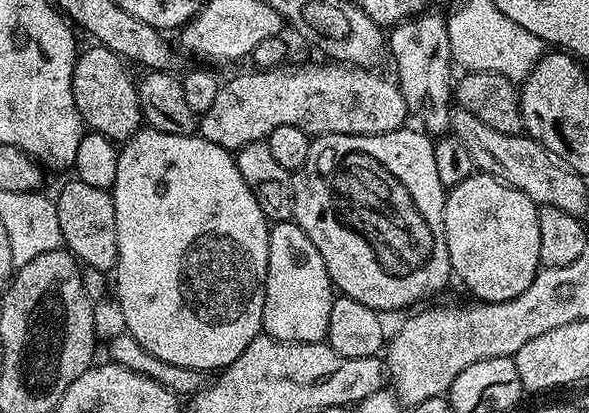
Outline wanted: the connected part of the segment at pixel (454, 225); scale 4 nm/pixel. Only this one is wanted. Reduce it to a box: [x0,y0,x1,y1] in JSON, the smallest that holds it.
[444,172,540,302]

